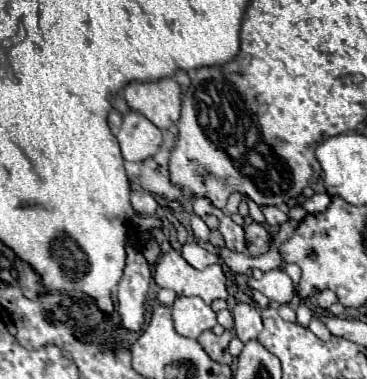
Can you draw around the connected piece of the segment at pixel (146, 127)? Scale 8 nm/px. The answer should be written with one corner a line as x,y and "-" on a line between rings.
130,110
124,116
116,138
120,142
124,160
142,162
144,158
154,156
158,152
162,142
162,130
158,126
152,126
152,122
148,122
148,118
144,118
142,114

